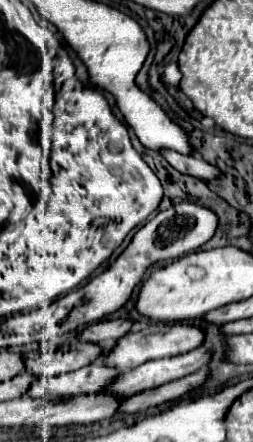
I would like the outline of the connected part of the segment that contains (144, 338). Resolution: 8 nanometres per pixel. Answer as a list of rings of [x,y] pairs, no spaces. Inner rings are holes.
[[[150,324],[148,328],[136,330],[136,332],[128,332],[124,338],[120,338],[120,342],[116,342],[104,356],[104,364],[116,370],[128,370],[128,368],[136,368],[148,360],[156,360],[156,358],[168,358],[168,356],[180,356],[186,354],[188,350],[194,350],[198,346],[202,346],[204,334],[202,330],[194,328],[194,326],[182,326],[182,324]]]

